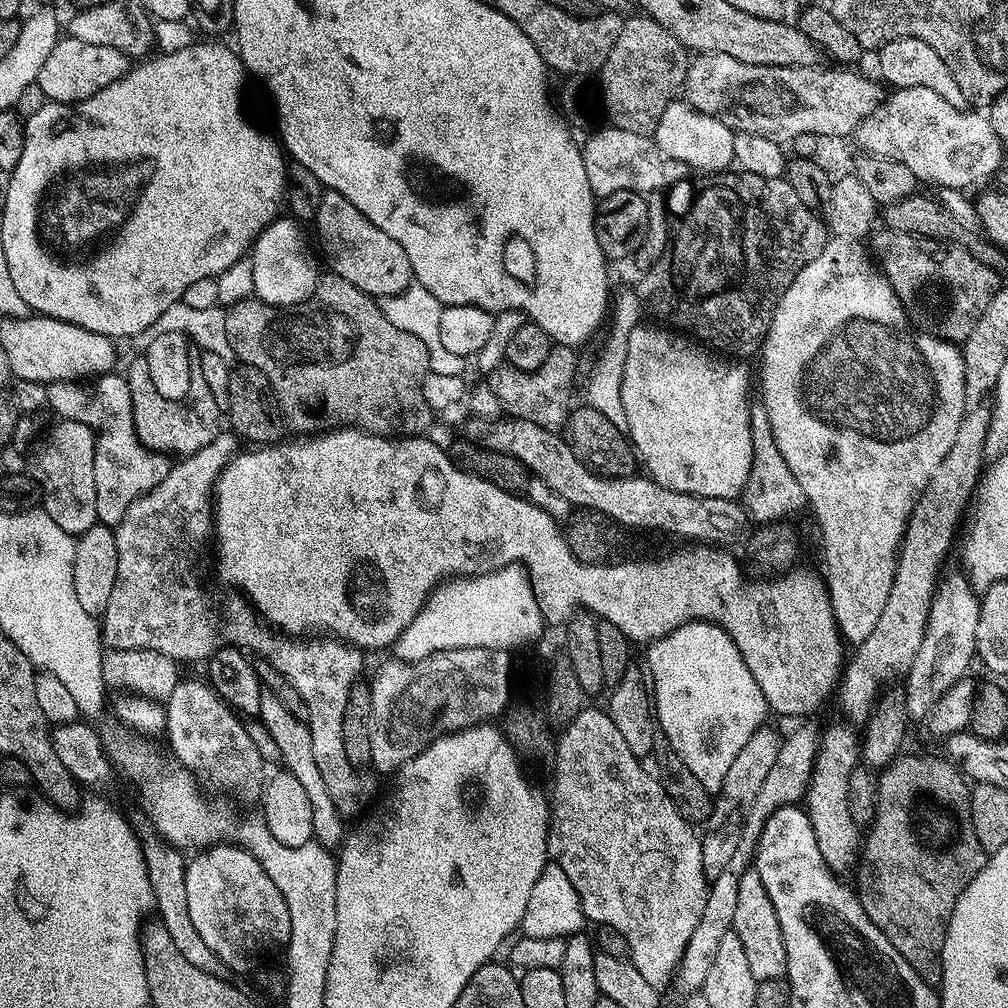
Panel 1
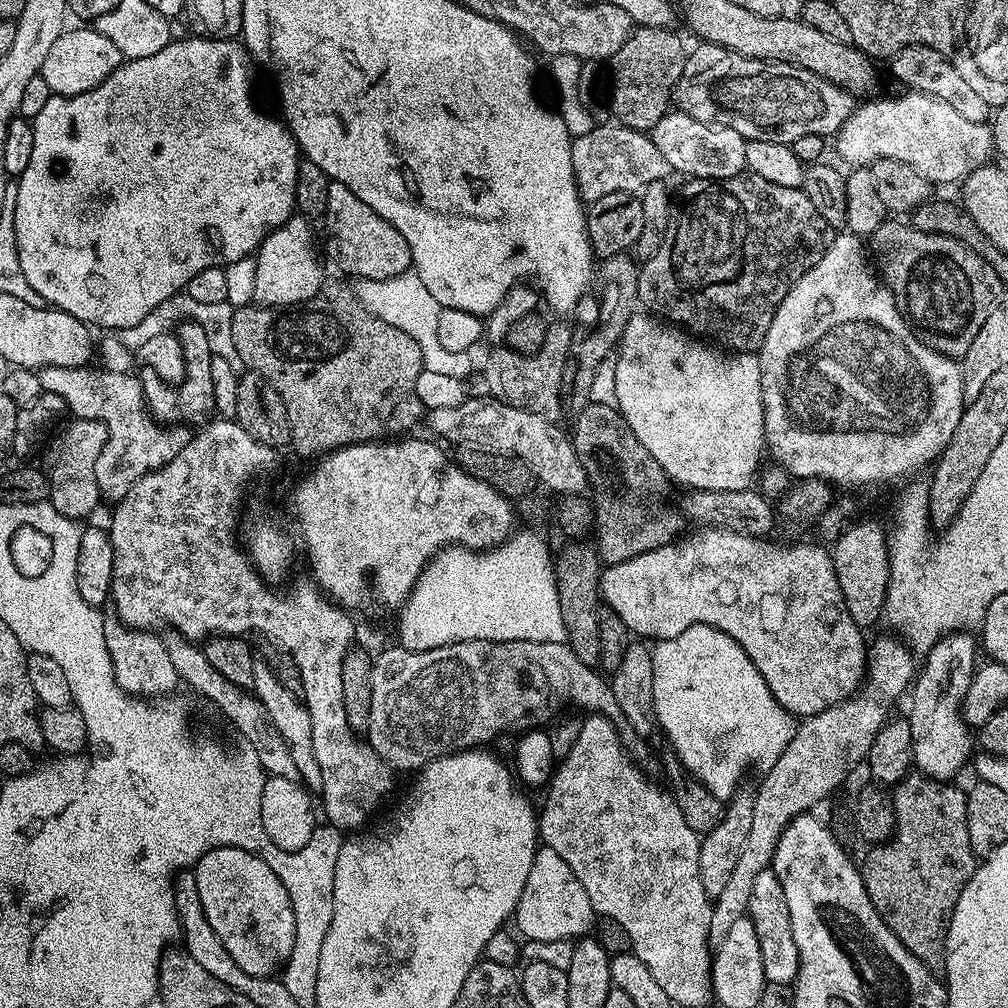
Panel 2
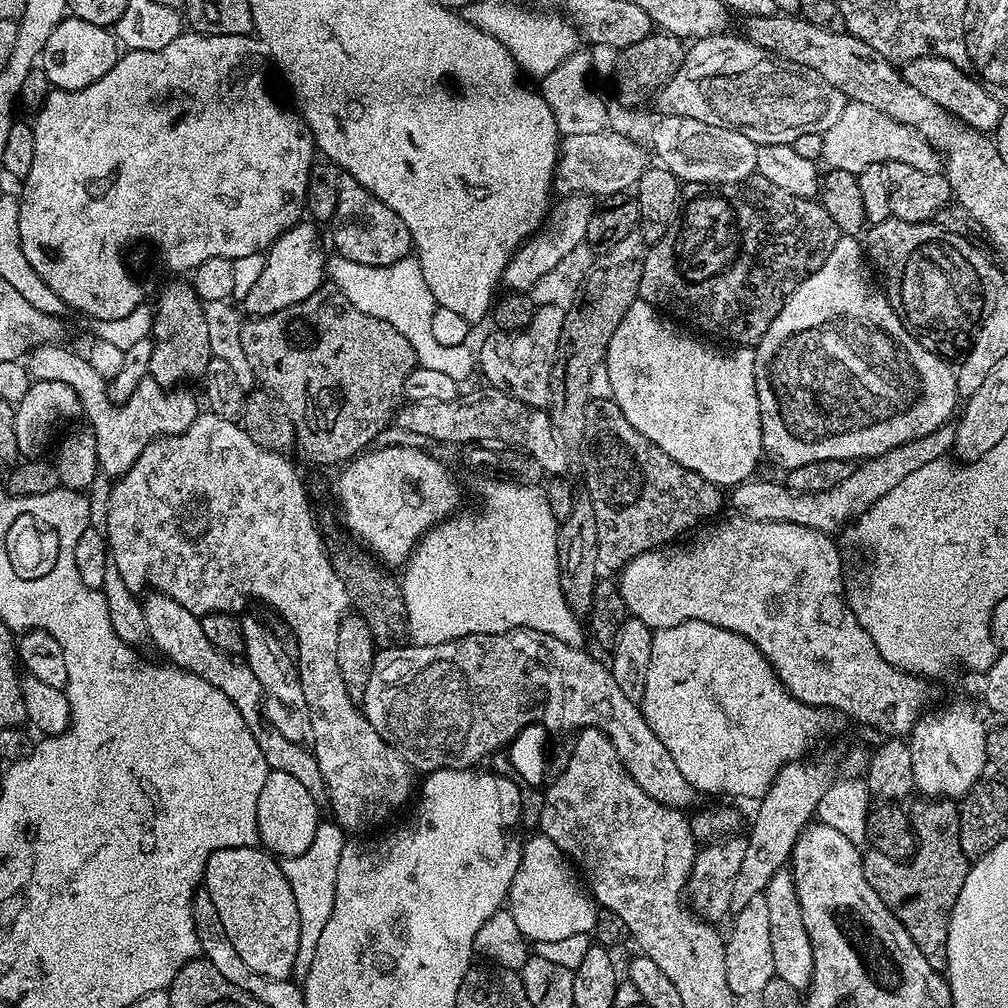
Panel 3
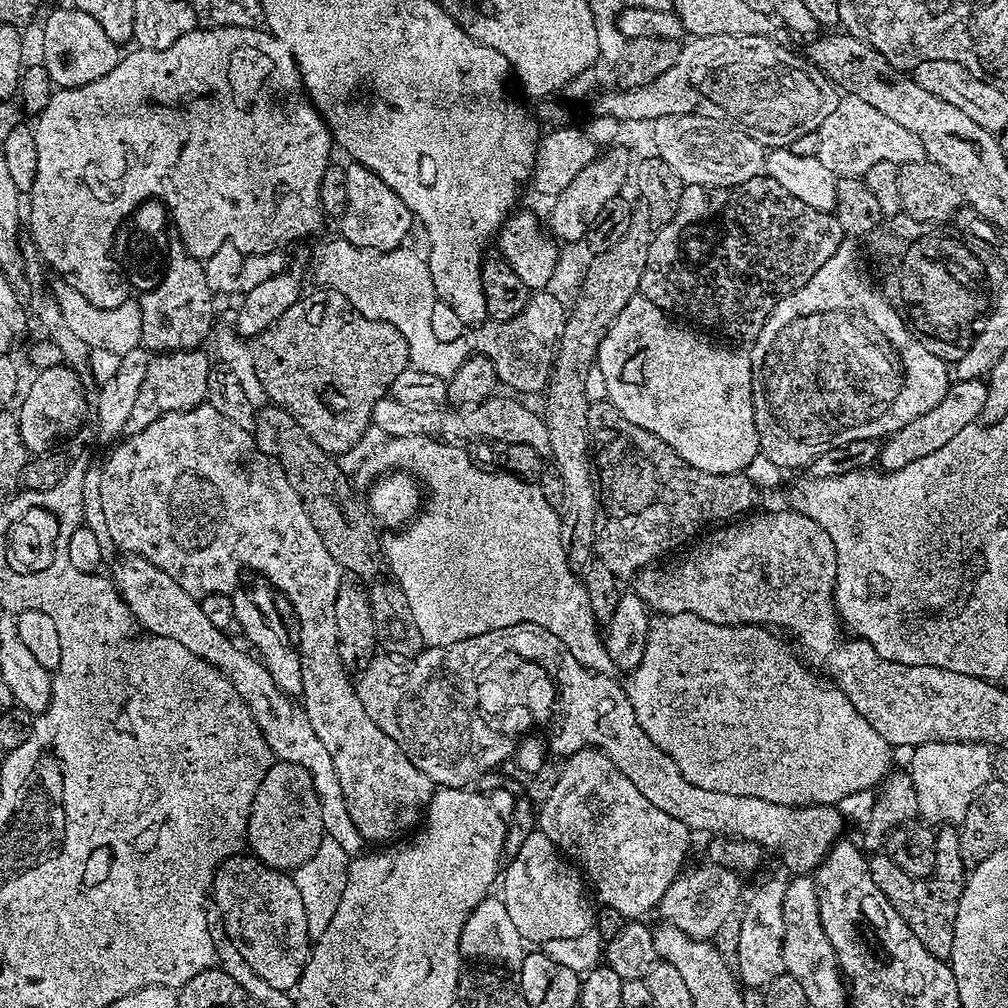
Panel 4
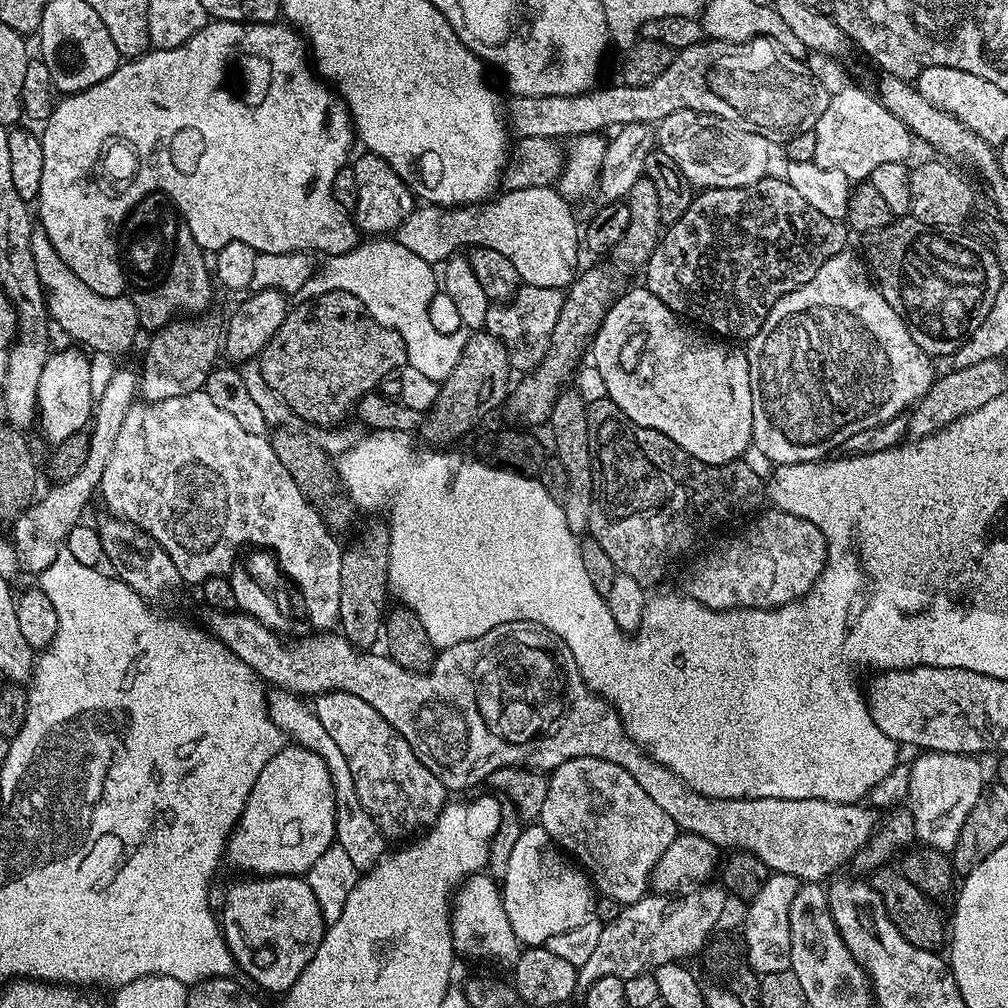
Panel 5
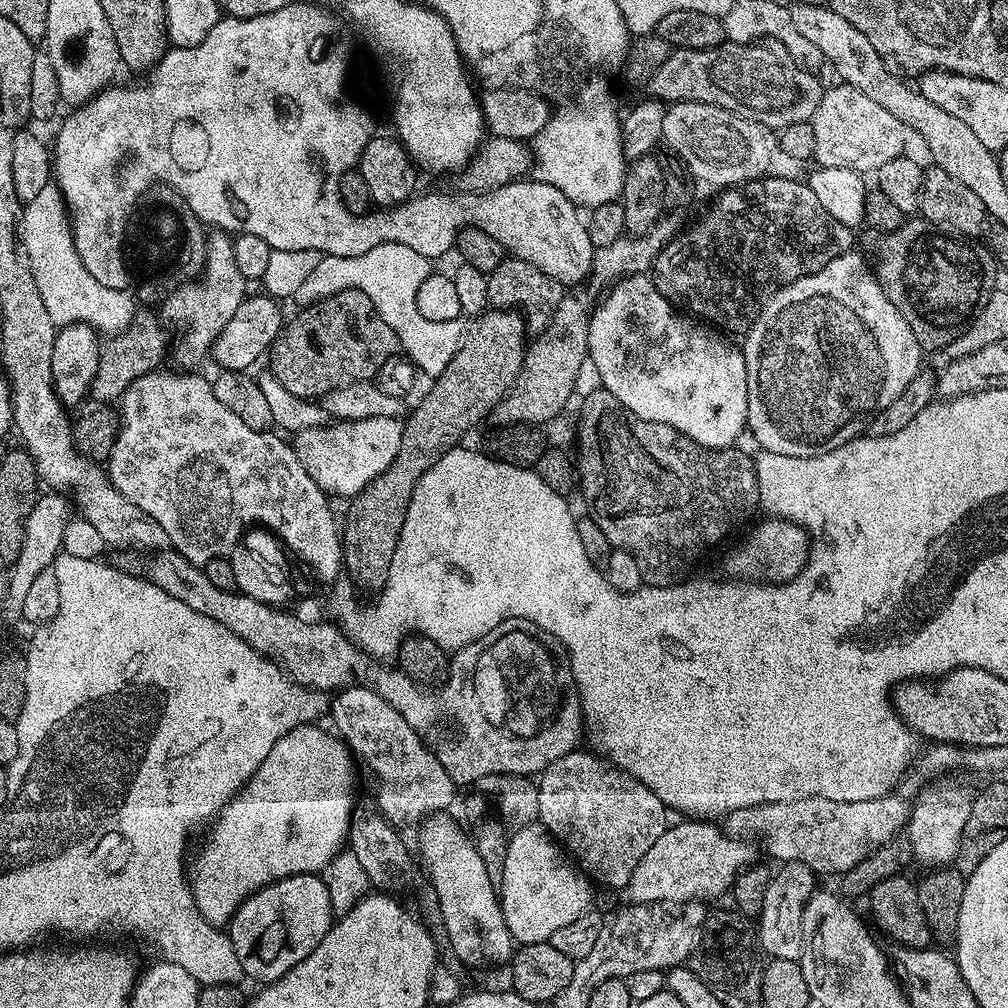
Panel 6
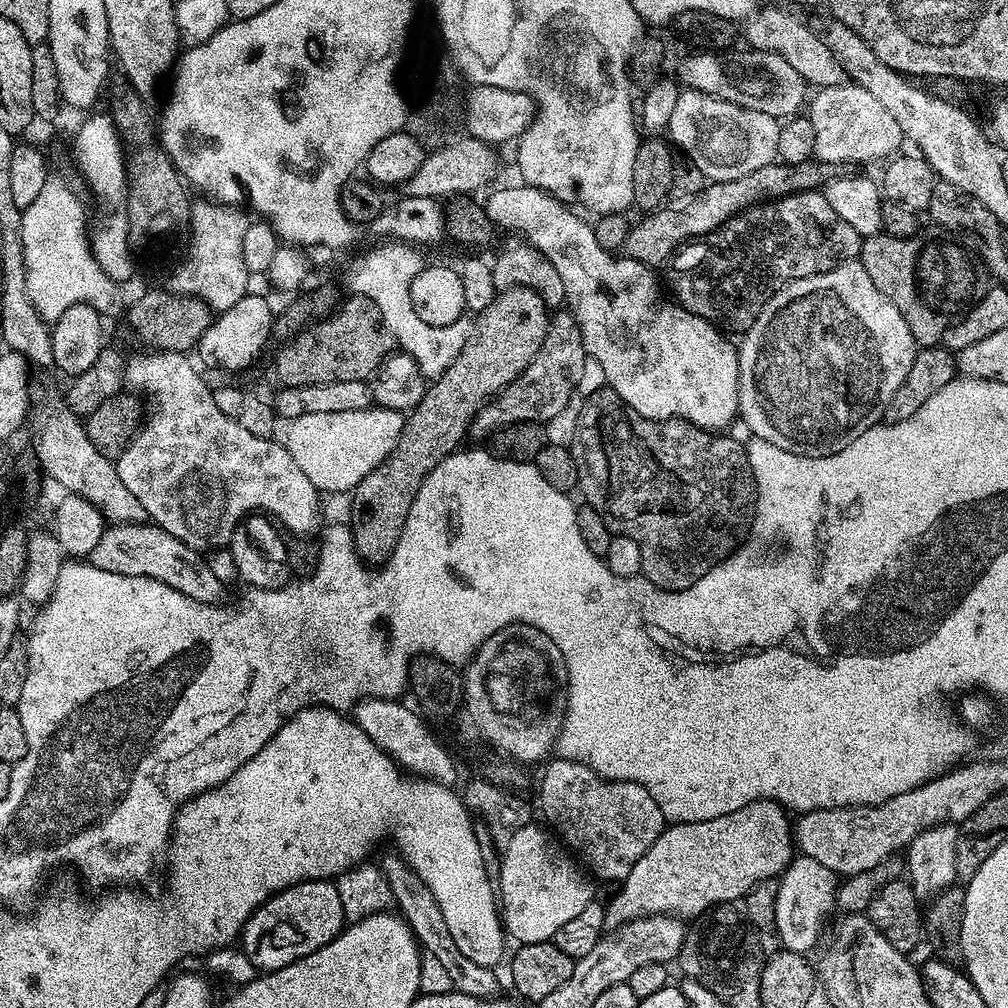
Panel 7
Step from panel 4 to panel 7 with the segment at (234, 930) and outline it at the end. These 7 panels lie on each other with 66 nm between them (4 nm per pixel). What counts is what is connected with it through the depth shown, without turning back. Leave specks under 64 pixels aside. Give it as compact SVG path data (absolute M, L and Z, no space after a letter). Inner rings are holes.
M301 880L282 890L277 896L271 896L261 908L254 910L254 914L244 924L242 951L261 973L276 972L282 966L290 966L295 960L301 960L306 954L314 954L314 950L326 946L345 927L342 898L338 898L335 883L332 880Z

